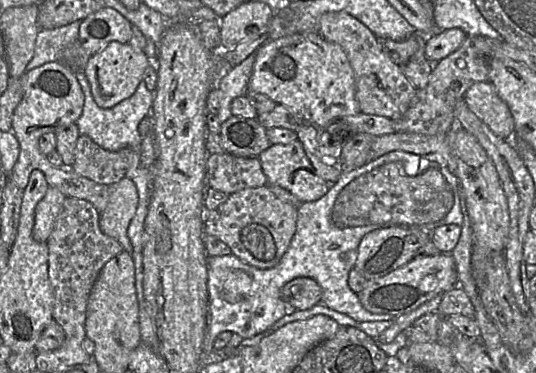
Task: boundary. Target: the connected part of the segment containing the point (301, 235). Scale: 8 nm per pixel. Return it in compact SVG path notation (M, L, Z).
M396 150L362 167L344 170L323 197L315 201L303 202L297 207L295 234L288 250L273 268L256 268L233 254L208 257L208 322L202 353L210 355L214 351L214 340L221 332L228 331L238 334L243 339L251 339L284 317L286 314L283 310L284 301L280 290L287 282L297 277L314 279L322 290L321 303L358 322L394 321L398 317L375 314L366 310L359 300L358 293L349 287L349 274L355 266L357 249L362 238L369 232L386 227L418 229L430 234L431 231L443 225L462 225L465 219L469 217L460 183L450 171L444 152L418 155Z

